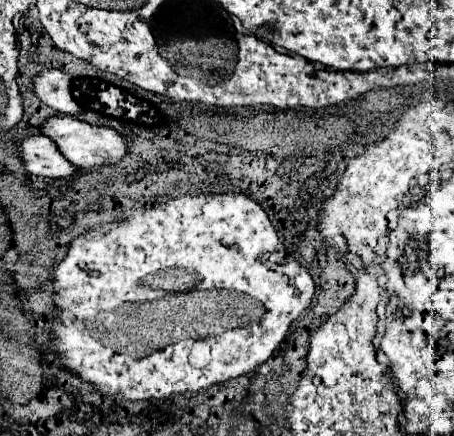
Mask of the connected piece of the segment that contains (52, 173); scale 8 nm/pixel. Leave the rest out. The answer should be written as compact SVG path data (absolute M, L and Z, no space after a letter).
M31 136L19 144L19 150L25 160L27 172L45 178L69 178L79 172L75 164L71 164L57 144L47 136Z

